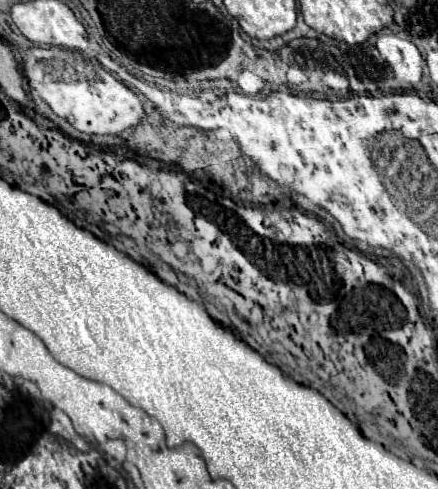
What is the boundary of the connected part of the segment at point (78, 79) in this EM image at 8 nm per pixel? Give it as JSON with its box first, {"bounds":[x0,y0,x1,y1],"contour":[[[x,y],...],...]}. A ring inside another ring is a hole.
{"bounds":[22,46,144,134],"contour":[[[32,46],[24,52],[22,64],[30,88],[40,94],[56,116],[68,120],[84,134],[120,134],[144,118],[140,98],[110,72],[106,72],[98,60],[88,58],[78,50]]]}

